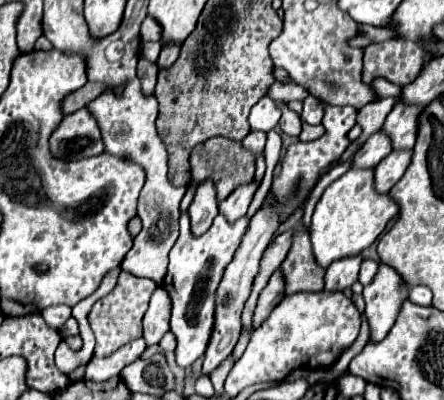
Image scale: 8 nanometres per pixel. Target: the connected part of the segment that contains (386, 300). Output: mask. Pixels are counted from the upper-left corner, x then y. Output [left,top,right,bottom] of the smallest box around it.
[362,262,410,340]

